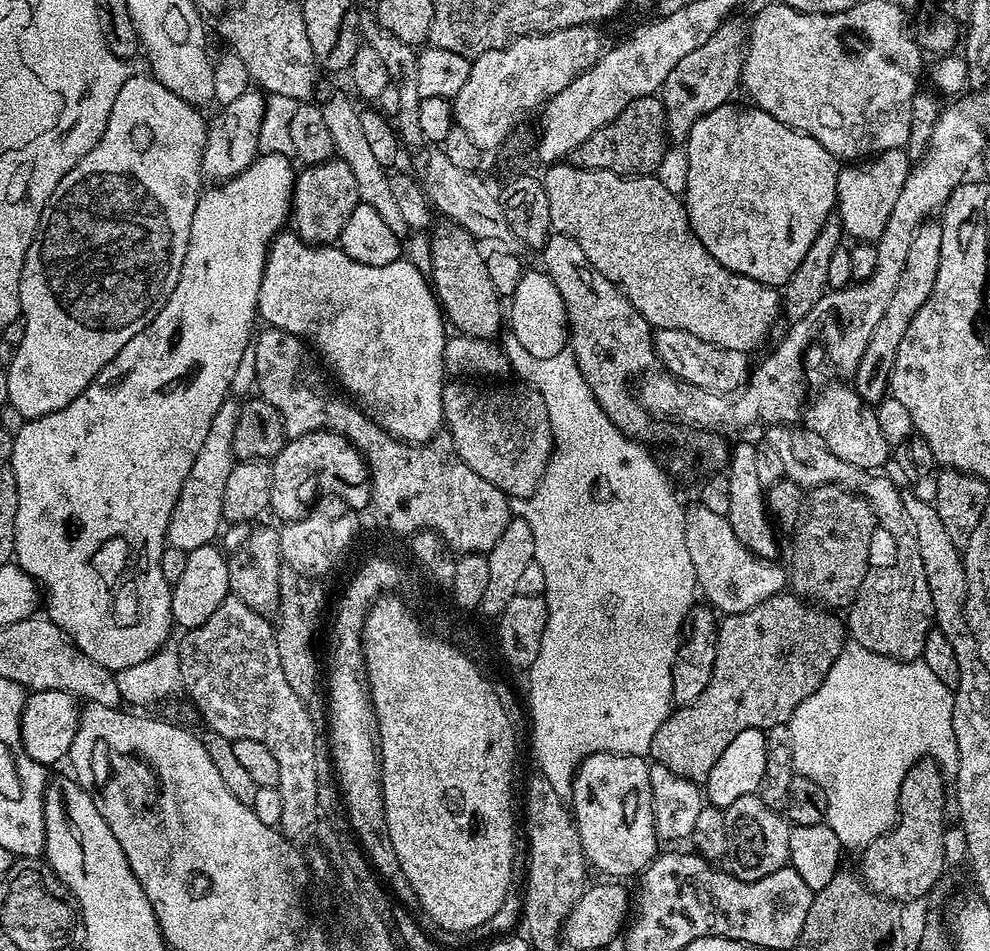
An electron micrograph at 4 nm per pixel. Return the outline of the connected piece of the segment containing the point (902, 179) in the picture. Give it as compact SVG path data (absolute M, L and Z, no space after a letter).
M891 148L876 153L867 162L852 162L841 167L835 211L838 216L840 212L840 220L844 223L845 230L853 236L853 241L879 240L882 230L886 230L890 210L894 210L894 201L898 199L898 194L902 194L902 186L906 186L909 167L908 153L904 148Z

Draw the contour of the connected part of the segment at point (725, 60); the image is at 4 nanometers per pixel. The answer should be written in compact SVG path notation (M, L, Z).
M736 19L725 20L714 35L698 46L698 50L686 54L686 58L666 74L666 82L662 82L658 95L664 107L664 127L669 141L687 141L690 130L694 130L694 122L710 114L710 110L718 110L718 106L729 103L733 99L732 91L741 87L746 24Z

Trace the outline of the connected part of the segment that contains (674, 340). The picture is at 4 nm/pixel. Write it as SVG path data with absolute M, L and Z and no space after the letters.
M659 329L654 336L654 347L659 363L671 375L694 386L702 386L702 390L707 392L727 396L739 392L748 382L750 363L748 364L749 357L745 353L702 342L702 338L686 334L686 330Z

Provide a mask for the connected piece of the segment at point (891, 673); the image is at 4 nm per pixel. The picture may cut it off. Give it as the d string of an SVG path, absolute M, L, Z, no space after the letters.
M855 642L845 643L844 649L838 654L838 658L834 662L834 666L830 666L830 674L826 674L826 678L822 682L822 686L818 690L814 690L814 694L810 694L810 698L806 698L802 703L794 710L791 720L788 721L788 729L790 730L790 738L794 742L794 766L796 767L797 776L805 776L810 778L810 782L818 782L818 786L822 786L822 790L826 790L826 814L828 819L826 823L830 826L830 830L834 830L834 834L838 834L838 842L840 843L841 849L848 850L848 848L856 848L855 850L862 850L870 842L874 842L874 838L879 836L884 836L889 832L890 829L895 828L898 819L898 805L900 802L900 787L904 781L904 776L911 769L912 765L916 763L917 760L929 759L935 760L937 764L940 765L941 769L945 773L952 774L955 773L956 767L958 766L958 746L954 742L954 702L952 701L953 689L950 689L942 683L940 679L930 670L930 666L924 664L923 659L915 660L896 660L894 657L883 656L880 653L874 653L868 650L866 647L857 644Z

